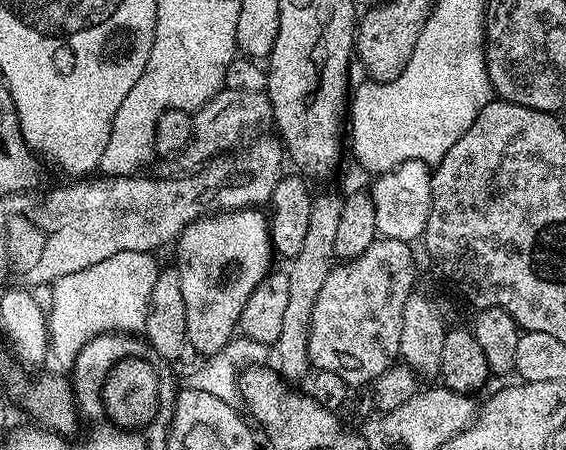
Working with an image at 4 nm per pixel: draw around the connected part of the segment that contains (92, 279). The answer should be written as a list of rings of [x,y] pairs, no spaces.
[[[117,253],[112,259],[104,259],[104,263],[53,282],[48,303],[48,357],[59,365],[59,370],[73,370],[76,355],[101,333],[138,335],[145,330],[152,287],[160,272],[160,265],[154,259],[154,253]]]

